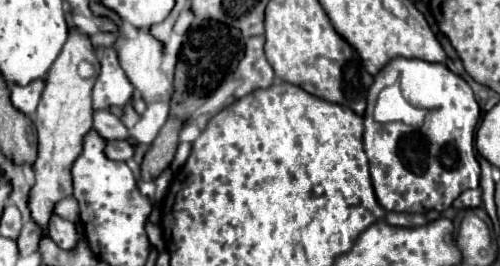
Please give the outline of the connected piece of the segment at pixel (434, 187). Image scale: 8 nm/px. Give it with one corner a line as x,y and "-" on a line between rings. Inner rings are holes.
417,58
391,60
374,76
363,120
363,150
369,158
377,200
385,210
411,214
427,214
429,210
443,212
463,190
479,186
479,162
473,148
479,106
469,84
461,76
453,74
445,64
431,64
-
395,82
409,104
425,110
439,108
439,122
425,122
417,130
403,122
377,124
373,116
377,98
383,88
393,86

